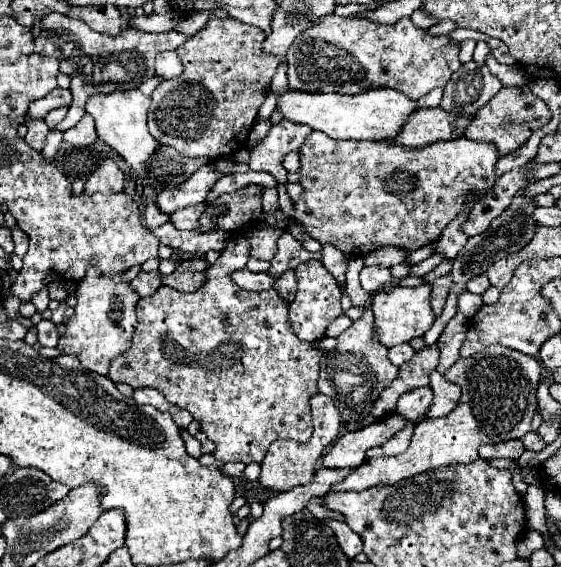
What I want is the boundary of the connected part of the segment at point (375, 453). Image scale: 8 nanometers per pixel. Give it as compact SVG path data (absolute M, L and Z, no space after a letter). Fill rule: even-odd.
M408 425L406 429L398 431L388 443L380 445L380 447L372 447L368 449L366 457L388 457L388 455L398 455L398 453L404 453L410 445L410 437L412 437L412 429L414 425Z

